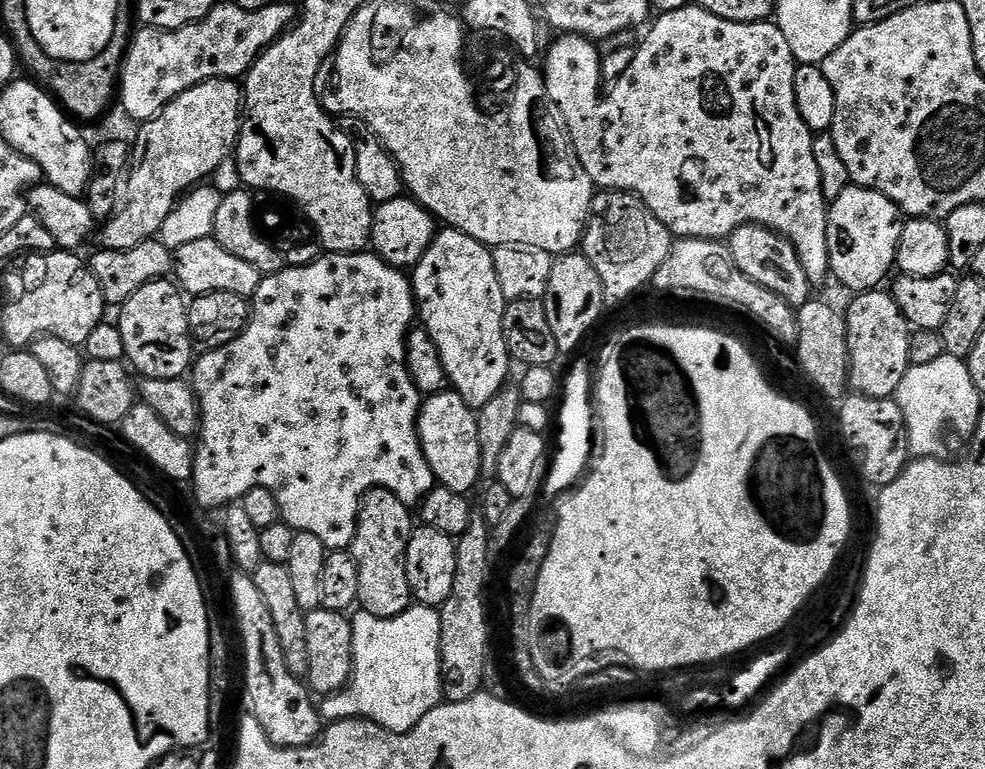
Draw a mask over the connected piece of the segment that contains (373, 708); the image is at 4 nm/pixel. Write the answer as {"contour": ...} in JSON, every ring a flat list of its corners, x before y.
{"contour":[[413,606,394,618,374,618,360,610,351,617,354,634,354,666,352,679,340,692,319,701,321,717,325,721,362,719,374,722,391,732,408,732,430,710,442,702,440,682,440,614,437,609]]}

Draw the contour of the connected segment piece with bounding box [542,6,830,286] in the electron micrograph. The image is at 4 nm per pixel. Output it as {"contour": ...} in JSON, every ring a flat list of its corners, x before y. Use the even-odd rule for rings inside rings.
{"contour":[[689,6,679,8,673,12,662,12,651,21,652,29,644,36,644,41,636,48,634,62,624,74,607,89,608,96,600,93,602,81,600,79,600,64,602,52,597,45,584,36,569,36,560,34,553,39,547,55,543,57,542,75,544,88,550,98,562,110,562,118,566,118,568,136,572,140,572,148,576,152,578,162,586,174,590,174,593,185,597,189,609,192,628,192,632,196,640,197,662,222,672,232,673,237,689,240,718,240,723,241,738,226,757,224,769,228,785,236,798,250,798,258,802,262,802,270,806,270,806,278,814,286,820,286,824,279,830,276,830,250,828,249,828,209,829,201,822,194,822,178,818,178,818,162,814,162,814,135,806,122,802,122,802,114,798,114,798,102,794,102,794,74,798,67,794,54,790,54,790,45,786,38,782,38,782,30,775,23,743,24,730,22,726,18,718,18,718,14,710,14,706,10]]}

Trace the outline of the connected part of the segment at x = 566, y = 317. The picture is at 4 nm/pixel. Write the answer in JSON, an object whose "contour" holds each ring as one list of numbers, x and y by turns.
{"contour":[[560,254,553,259,550,282,542,299,550,330,554,330,554,338,558,338,558,346,564,354,574,351,583,342,584,335,599,322,600,311,606,308,602,278,598,278,598,270,594,270,582,254]]}

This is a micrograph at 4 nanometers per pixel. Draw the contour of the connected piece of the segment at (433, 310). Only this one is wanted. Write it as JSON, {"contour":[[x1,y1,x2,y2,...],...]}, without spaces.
{"contour":[[445,227,437,231,434,242,426,254,411,269,410,279,412,292,416,295,419,323,430,334,434,346,438,346,438,354,442,358,442,366,448,375,448,383,473,410,478,410,498,394,509,383,508,367,514,361,508,355,506,338,502,330,505,299,502,286,498,286,498,274,494,274,494,258,492,248,478,242,456,228]]}

